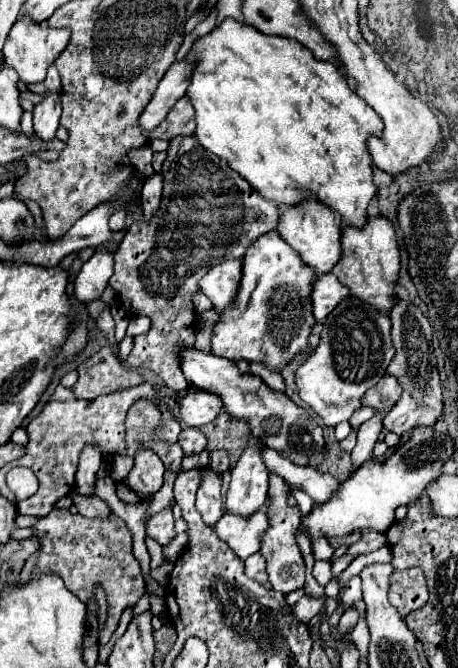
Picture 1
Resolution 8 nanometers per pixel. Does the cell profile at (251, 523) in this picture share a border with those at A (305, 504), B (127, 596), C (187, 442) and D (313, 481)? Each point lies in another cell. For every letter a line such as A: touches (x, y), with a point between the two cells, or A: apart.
A: apart
B: apart
C: apart
D: apart

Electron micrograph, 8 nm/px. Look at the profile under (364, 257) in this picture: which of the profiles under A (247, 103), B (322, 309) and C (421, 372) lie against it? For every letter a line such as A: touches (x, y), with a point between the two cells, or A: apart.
A: touches (340, 240)
B: touches (340, 282)
C: touches (392, 306)

